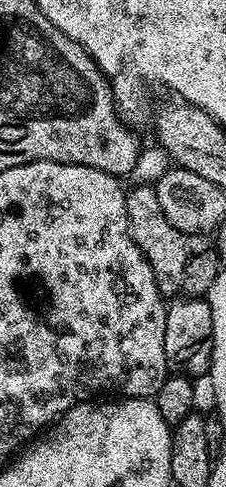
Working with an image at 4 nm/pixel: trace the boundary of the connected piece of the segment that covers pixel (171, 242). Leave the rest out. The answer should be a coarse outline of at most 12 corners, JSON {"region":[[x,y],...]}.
{"region":[[155,186],[124,200],[132,240],[160,294],[179,296],[190,254]]}

